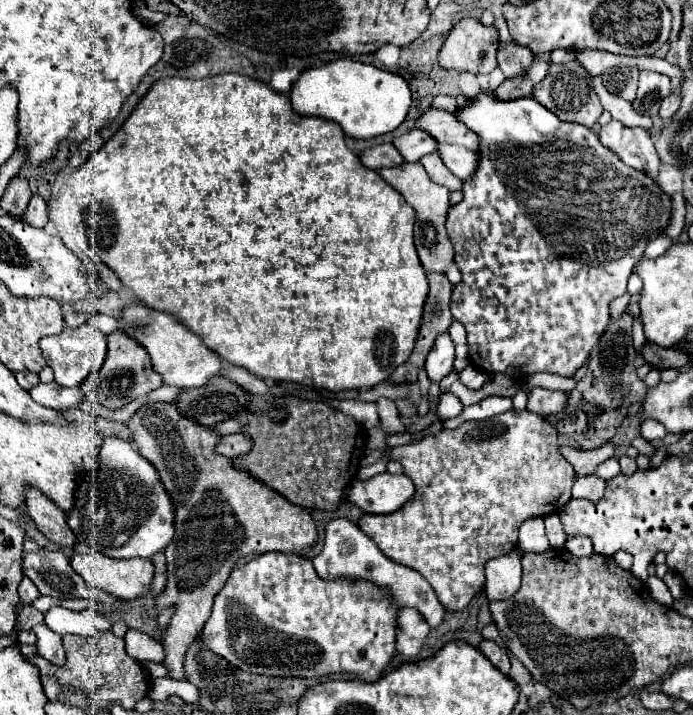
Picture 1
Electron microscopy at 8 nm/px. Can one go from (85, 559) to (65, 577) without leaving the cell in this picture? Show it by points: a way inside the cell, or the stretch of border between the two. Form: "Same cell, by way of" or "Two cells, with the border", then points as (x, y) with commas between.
Two cells, with the border (69, 556), (71, 567), (78, 573), (78, 576), (82, 577), (82, 580), (85, 580), (85, 583), (90, 588), (109, 593), (117, 601)

